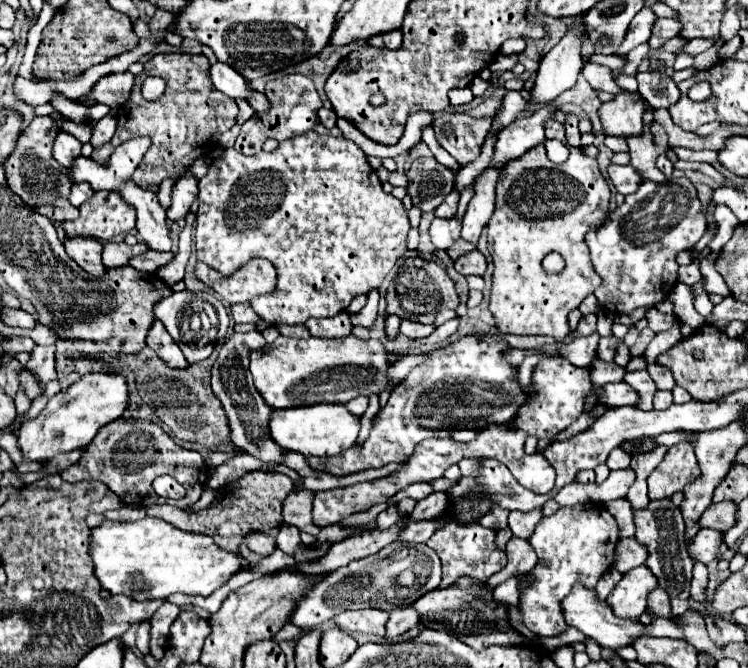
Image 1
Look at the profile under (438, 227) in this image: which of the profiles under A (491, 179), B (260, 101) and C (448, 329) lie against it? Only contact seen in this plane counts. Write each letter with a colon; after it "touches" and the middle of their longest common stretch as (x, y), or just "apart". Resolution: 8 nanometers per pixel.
A: touches (460, 228)
B: apart
C: apart

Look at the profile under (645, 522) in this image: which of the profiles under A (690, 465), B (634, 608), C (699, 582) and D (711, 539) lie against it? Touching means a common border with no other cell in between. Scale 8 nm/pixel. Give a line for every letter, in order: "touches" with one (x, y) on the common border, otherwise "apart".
A: touches (660, 498)
B: touches (653, 572)
C: touches (691, 580)
D: touches (688, 554)

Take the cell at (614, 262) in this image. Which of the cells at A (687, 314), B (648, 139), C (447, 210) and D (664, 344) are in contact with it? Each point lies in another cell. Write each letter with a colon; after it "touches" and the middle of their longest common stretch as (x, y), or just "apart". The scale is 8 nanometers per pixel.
A: touches (670, 290)
B: touches (654, 182)
C: apart
D: apart

